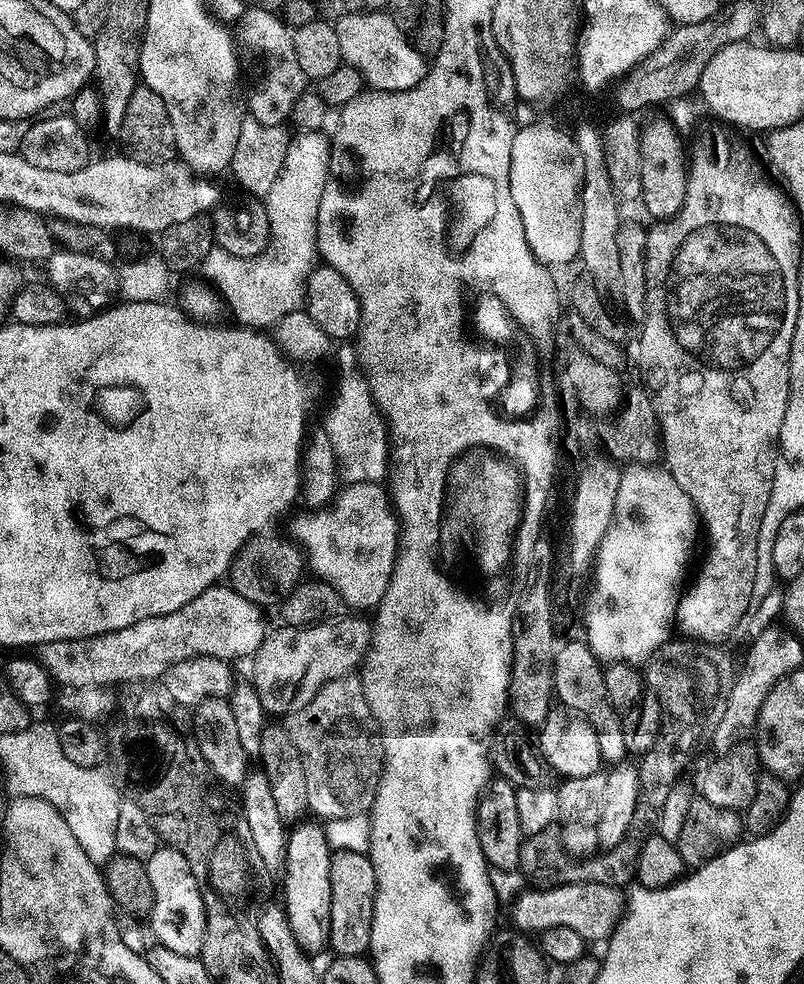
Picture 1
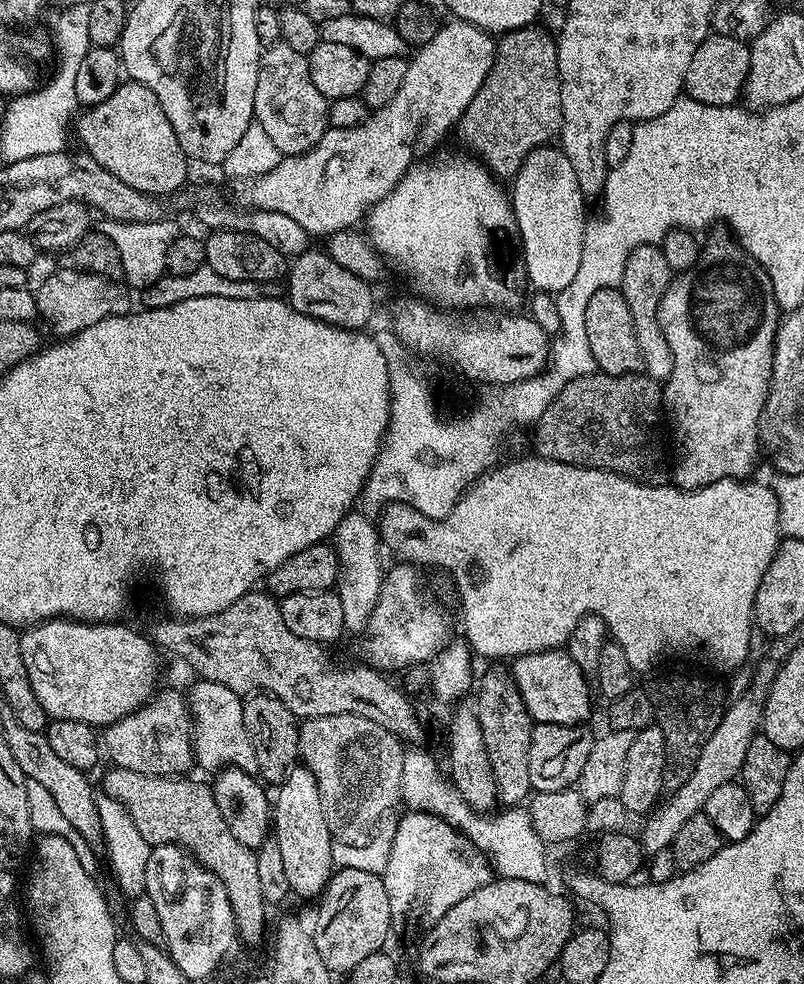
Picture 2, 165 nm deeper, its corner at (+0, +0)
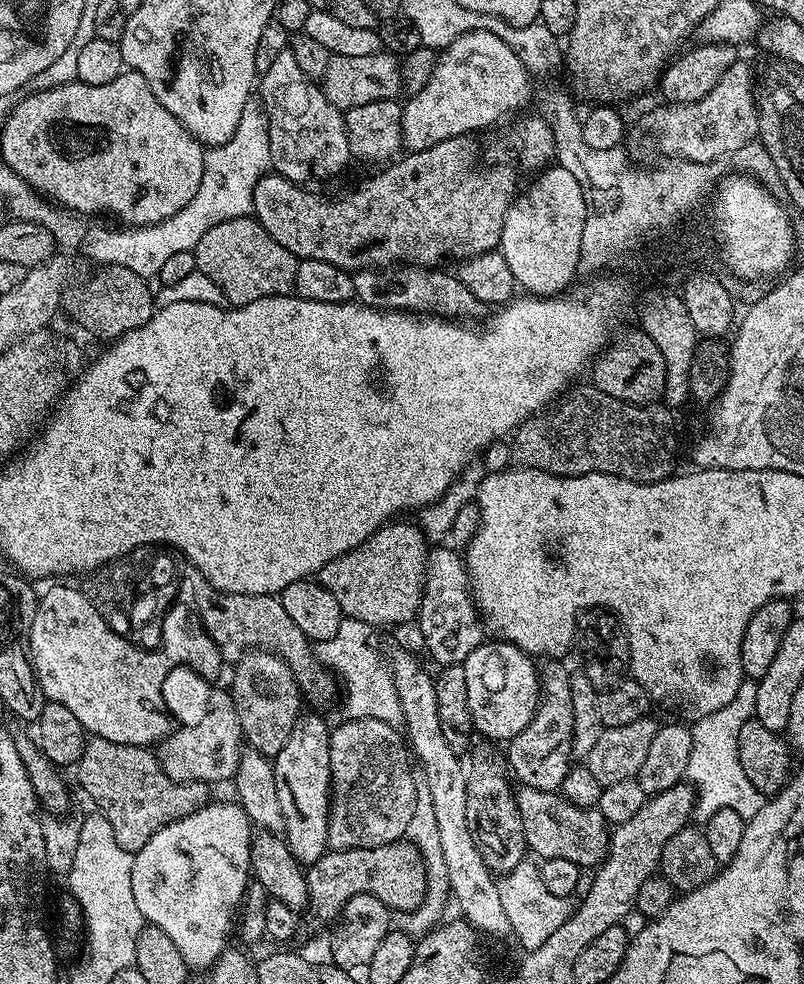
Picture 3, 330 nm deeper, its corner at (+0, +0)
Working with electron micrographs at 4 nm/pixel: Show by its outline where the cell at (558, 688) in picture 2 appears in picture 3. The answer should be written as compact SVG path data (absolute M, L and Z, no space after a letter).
M507 640L482 642L464 660L466 698L470 698L472 727L488 740L507 742L514 739L534 718L540 705L540 674L538 664L527 652Z

